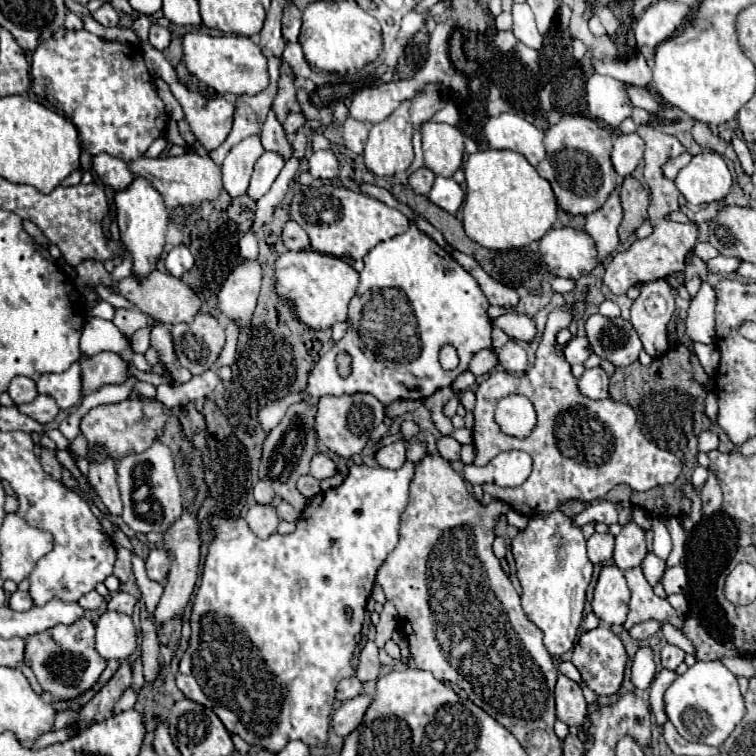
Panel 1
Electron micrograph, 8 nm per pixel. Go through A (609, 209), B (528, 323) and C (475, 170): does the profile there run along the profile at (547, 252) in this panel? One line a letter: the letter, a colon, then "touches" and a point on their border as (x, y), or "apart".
A: touches (594, 243)
B: apart
C: touches (546, 233)

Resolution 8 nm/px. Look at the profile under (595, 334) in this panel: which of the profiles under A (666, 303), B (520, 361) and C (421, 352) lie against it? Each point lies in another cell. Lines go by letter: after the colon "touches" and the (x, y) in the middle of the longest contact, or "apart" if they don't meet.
A: touches (637, 333)
B: apart
C: apart

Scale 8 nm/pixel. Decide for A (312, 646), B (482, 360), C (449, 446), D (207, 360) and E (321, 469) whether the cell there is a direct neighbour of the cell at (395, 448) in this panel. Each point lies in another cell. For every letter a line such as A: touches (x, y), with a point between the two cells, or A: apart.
A: touches (390, 468)
B: apart
C: apart
D: apart
E: apart

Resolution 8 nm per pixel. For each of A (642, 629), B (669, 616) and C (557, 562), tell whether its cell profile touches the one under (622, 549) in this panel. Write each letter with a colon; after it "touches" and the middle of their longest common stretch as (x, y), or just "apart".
A: apart
B: touches (632, 567)
C: apart

